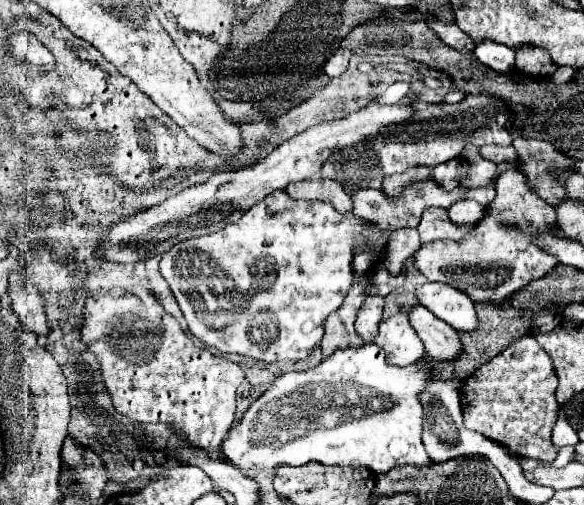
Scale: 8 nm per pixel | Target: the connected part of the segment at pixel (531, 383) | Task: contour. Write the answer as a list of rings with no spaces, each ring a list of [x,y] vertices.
[[[528,335],[518,339],[490,363],[476,369],[462,385],[464,427],[508,447],[508,453],[516,459],[553,462],[559,448],[552,443],[552,427],[561,407],[556,401],[556,387],[556,371],[546,351],[536,343],[536,337]]]

